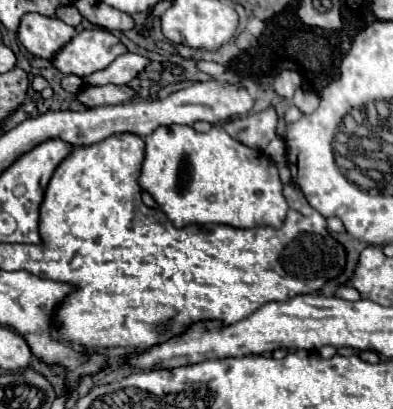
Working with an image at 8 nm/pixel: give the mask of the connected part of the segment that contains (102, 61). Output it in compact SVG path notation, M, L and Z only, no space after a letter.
M85 29L51 57L49 63L65 75L89 77L123 53L127 53L125 45L107 29Z

